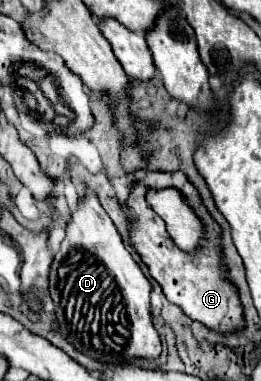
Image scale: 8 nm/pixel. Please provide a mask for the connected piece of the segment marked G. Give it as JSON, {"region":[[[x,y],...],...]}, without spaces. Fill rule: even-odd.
{"region":[[[149,171],[147,175],[139,177],[137,183],[133,185],[125,207],[127,207],[127,217],[133,221],[131,243],[137,249],[137,253],[141,255],[143,263],[147,263],[151,277],[163,287],[165,297],[171,303],[179,305],[187,317],[203,323],[205,327],[209,327],[217,333],[239,333],[239,331],[243,331],[245,315],[243,315],[239,291],[237,291],[235,283],[231,283],[227,279],[227,263],[223,259],[223,247],[221,247],[221,229],[215,223],[215,219],[211,217],[211,213],[207,211],[203,199],[199,199],[199,191],[195,191],[195,187],[187,179],[187,175],[183,175],[181,171],[173,171],[173,173],[153,173],[153,171]],[[149,187],[153,187],[153,189],[175,187],[189,199],[191,207],[203,219],[203,225],[207,229],[207,241],[203,243],[201,251],[185,253],[173,243],[173,239],[169,237],[169,233],[165,229],[165,221],[159,215],[155,215],[151,205],[145,201],[145,191]]]}

